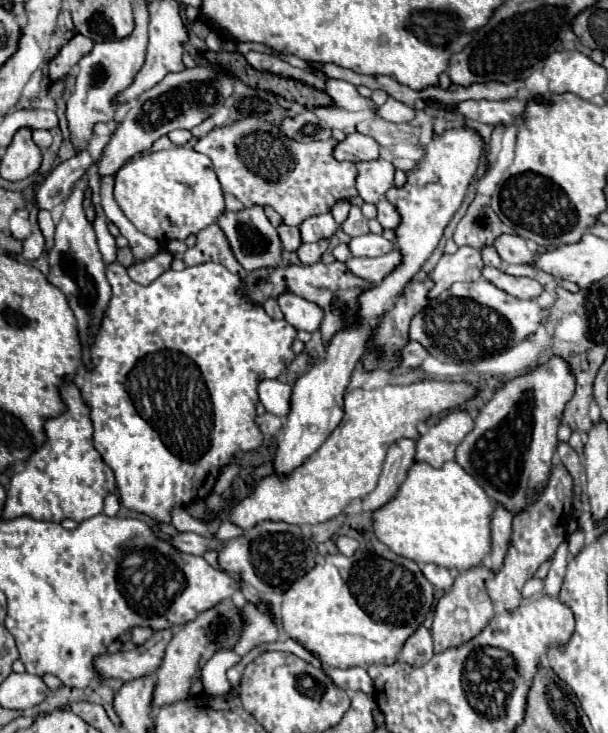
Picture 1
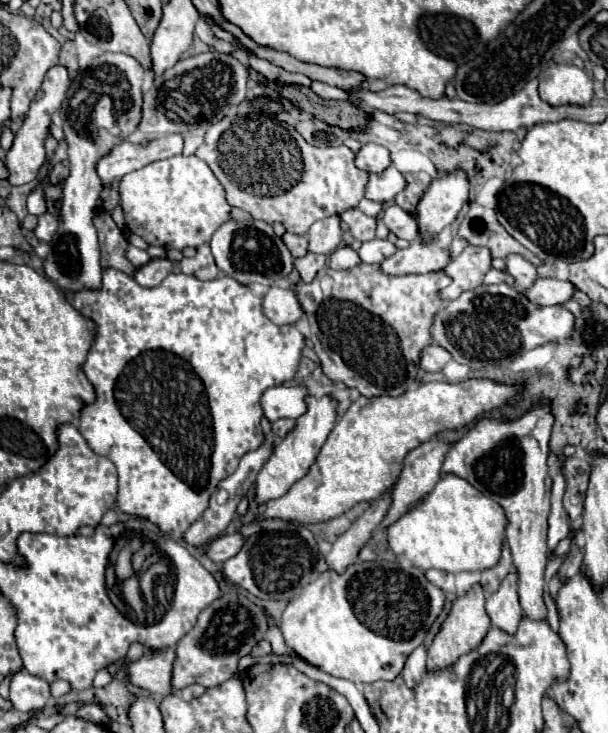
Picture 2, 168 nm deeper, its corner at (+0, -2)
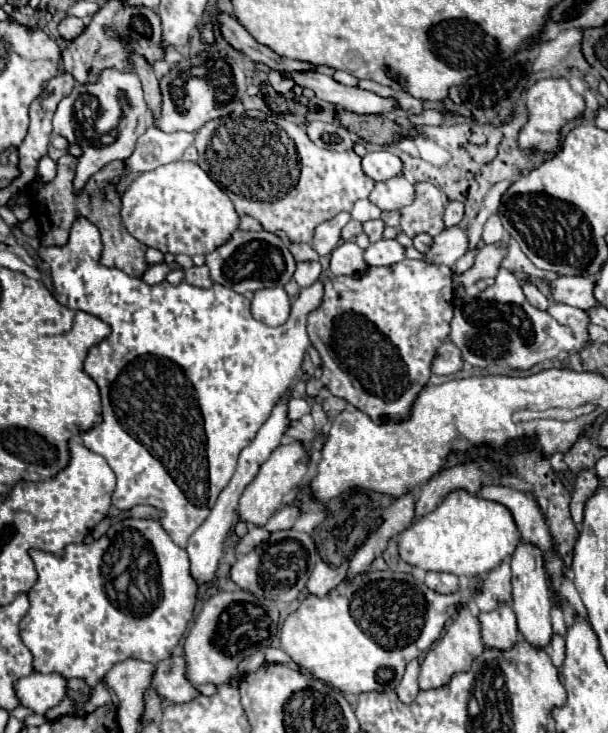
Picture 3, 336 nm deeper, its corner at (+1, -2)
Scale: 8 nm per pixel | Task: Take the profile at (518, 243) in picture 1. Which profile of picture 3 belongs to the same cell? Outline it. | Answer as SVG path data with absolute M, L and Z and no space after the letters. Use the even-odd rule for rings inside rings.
M521 280L521 284L523 284L523 292L525 292L525 296L527 296L527 300L535 306L535 308L539 308L539 310L547 310L549 308L549 300L539 292L539 288L531 282L531 280Z

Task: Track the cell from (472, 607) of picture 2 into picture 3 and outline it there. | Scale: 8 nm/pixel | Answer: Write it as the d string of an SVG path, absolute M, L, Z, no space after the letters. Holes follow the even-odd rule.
M463 606L455 620L449 624L445 636L433 644L433 648L427 652L423 664L421 664L421 674L419 674L419 688L423 690L429 690L429 688L439 688L439 686L445 686L449 682L449 678L457 672L463 672L463 670L469 670L471 662L483 652L485 644L483 644L483 638L481 638L481 628L479 628L479 618L471 614L471 610L467 606Z

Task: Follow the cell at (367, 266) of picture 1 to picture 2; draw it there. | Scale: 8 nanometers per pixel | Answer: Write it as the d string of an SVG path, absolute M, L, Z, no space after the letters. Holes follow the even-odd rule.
M436 238L430 242L416 240L406 250L398 250L394 256L382 262L382 270L386 274L426 274L434 270L442 270L450 262L450 250L440 248Z

